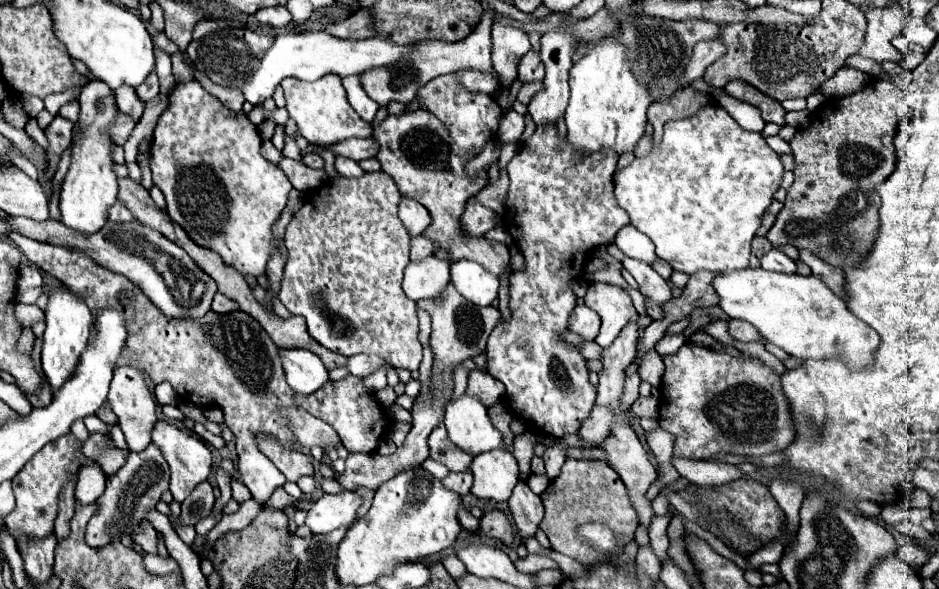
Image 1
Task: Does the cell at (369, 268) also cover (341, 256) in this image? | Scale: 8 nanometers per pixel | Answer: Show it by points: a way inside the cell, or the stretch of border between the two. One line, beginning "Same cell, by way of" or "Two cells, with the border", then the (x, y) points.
Same cell, by way of (364, 255)

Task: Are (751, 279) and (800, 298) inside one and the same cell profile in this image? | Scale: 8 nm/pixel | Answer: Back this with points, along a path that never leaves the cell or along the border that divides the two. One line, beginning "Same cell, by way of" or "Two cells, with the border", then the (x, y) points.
Same cell, by way of (774, 295)

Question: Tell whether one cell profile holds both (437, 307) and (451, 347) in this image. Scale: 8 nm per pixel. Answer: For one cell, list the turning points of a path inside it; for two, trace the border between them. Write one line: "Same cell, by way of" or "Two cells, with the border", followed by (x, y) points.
Same cell, by way of (447, 327)

